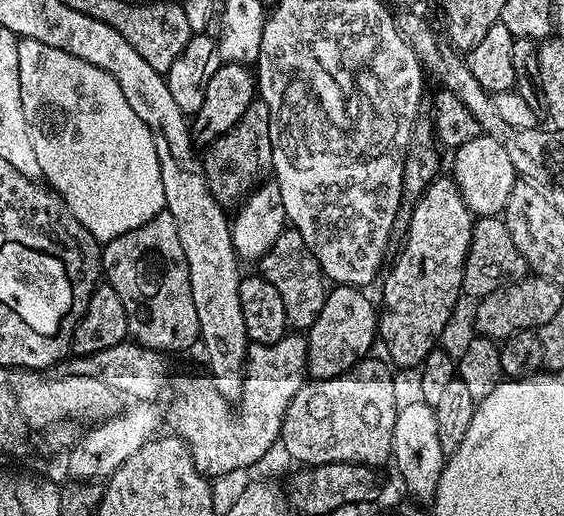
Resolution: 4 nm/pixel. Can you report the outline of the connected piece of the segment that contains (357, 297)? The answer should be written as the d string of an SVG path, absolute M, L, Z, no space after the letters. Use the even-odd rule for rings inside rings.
M336 285L324 296L318 321L307 328L308 369L312 379L333 379L348 372L355 363L369 354L378 339L378 307L364 296L359 287Z

